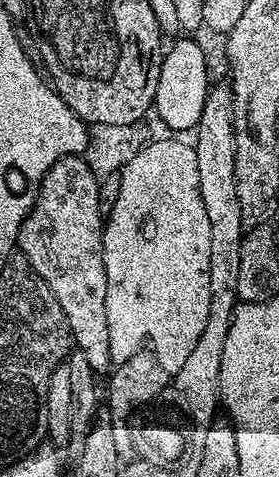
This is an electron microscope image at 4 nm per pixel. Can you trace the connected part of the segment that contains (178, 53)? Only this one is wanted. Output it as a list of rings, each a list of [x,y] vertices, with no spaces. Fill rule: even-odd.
[[[182,36],[171,49],[165,51],[162,58],[160,68],[160,78],[157,79],[156,94],[154,95],[154,112],[159,118],[176,134],[186,134],[188,130],[193,131],[200,120],[204,110],[204,102],[207,101],[207,94],[210,89],[210,81],[208,82],[208,62],[206,54],[201,46],[192,41],[191,37]]]

